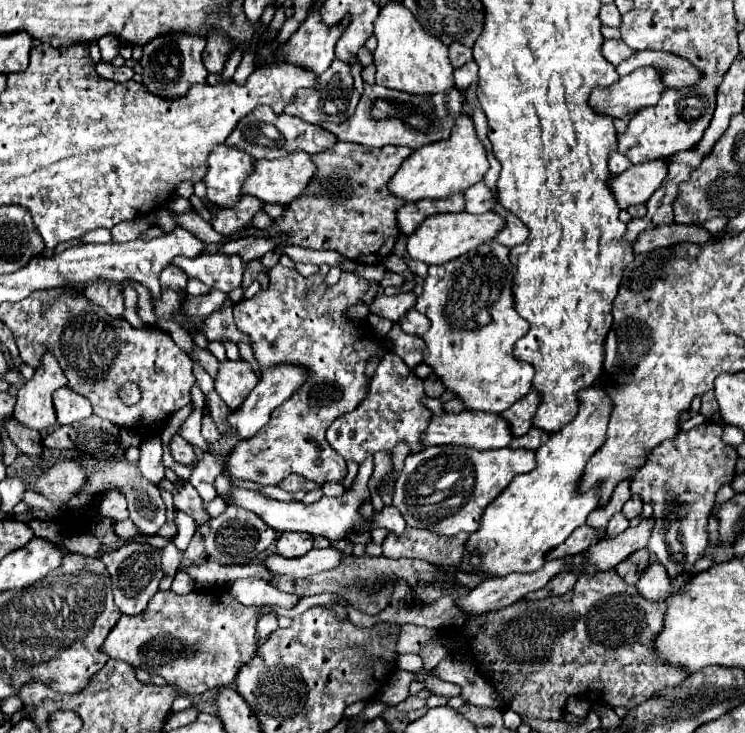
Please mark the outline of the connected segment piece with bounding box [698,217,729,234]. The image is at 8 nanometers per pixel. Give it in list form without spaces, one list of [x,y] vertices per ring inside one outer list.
[[[716,217],[706,222],[698,223],[698,226],[706,228],[706,230],[713,234],[726,227],[728,221],[727,217]]]

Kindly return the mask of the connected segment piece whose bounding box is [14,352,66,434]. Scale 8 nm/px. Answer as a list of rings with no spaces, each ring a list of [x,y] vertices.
[[[48,352],[44,354],[42,366],[36,370],[34,378],[18,390],[14,418],[26,428],[46,434],[48,428],[56,424],[52,392],[60,386],[66,386],[66,376],[54,356]]]

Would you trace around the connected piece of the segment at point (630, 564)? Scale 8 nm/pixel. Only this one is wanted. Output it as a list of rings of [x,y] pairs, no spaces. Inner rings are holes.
[[[642,548],[642,550],[636,550],[634,554],[630,554],[626,560],[622,560],[618,566],[616,566],[616,572],[622,576],[624,582],[628,584],[636,584],[642,576],[642,572],[646,572],[646,568],[650,566],[650,552],[648,548]]]

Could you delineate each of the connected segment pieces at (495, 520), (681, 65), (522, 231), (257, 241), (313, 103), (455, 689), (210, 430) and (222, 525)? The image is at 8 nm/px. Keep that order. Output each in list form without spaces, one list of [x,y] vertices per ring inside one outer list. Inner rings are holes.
[[[598,386],[584,388],[578,396],[580,408],[576,418],[556,434],[550,434],[548,442],[536,450],[536,468],[516,476],[516,480],[512,480],[512,484],[508,484],[486,508],[480,528],[470,534],[466,546],[468,550],[480,552],[482,572],[506,576],[510,572],[530,574],[540,570],[544,566],[544,556],[582,526],[586,516],[600,504],[600,484],[596,484],[590,494],[582,494],[578,486],[588,460],[604,444],[612,400]]]
[[[652,50],[636,52],[632,58],[624,60],[616,68],[616,72],[620,76],[626,76],[626,74],[630,74],[632,70],[636,70],[640,66],[660,68],[662,74],[664,74],[664,84],[668,88],[674,88],[674,90],[692,88],[694,84],[698,84],[702,80],[702,72],[690,60],[680,58],[676,54],[670,54],[670,52],[652,52]]]
[[[496,202],[496,206],[494,206],[492,210],[496,210],[498,214],[502,214],[504,220],[506,220],[506,226],[504,226],[504,230],[496,236],[496,240],[498,240],[500,244],[508,246],[508,248],[514,248],[514,246],[518,246],[518,244],[524,244],[524,240],[528,238],[528,228],[524,226],[524,222],[520,222],[514,214],[510,214],[508,210],[504,210],[498,202]]]
[[[280,234],[274,238],[252,238],[252,236],[246,236],[246,238],[238,238],[238,240],[226,242],[220,248],[220,252],[224,252],[224,254],[238,254],[238,256],[242,256],[244,262],[250,262],[254,258],[262,258],[266,252],[274,250],[286,238],[285,234]]]
[[[334,60],[332,66],[324,74],[320,74],[320,90],[302,90],[302,92],[298,92],[296,94],[296,102],[288,104],[284,108],[284,112],[290,114],[290,116],[302,118],[308,124],[322,124],[322,122],[342,124],[344,120],[348,120],[348,118],[354,116],[358,100],[360,100],[360,94],[356,92],[354,84],[352,84],[350,66],[344,64],[344,62],[340,62],[340,60]],[[332,76],[338,76],[338,82],[332,82],[330,80]]]
[[[418,676],[416,680],[424,682],[424,686],[426,686],[426,688],[428,688],[428,690],[430,690],[432,694],[447,697],[456,697],[461,694],[461,687],[453,683],[438,680],[436,676],[430,676],[430,678],[424,678],[424,676]]]
[[[204,416],[202,418],[202,436],[206,438],[206,442],[208,444],[214,444],[216,440],[220,440],[220,432],[218,432],[218,428],[214,426],[214,422],[210,420],[210,416]]]
[[[228,506],[218,518],[210,520],[210,524],[198,526],[196,530],[204,538],[208,556],[218,560],[220,564],[252,564],[256,556],[262,554],[278,534],[274,528],[268,528],[268,524],[260,520],[260,516],[236,506]]]

